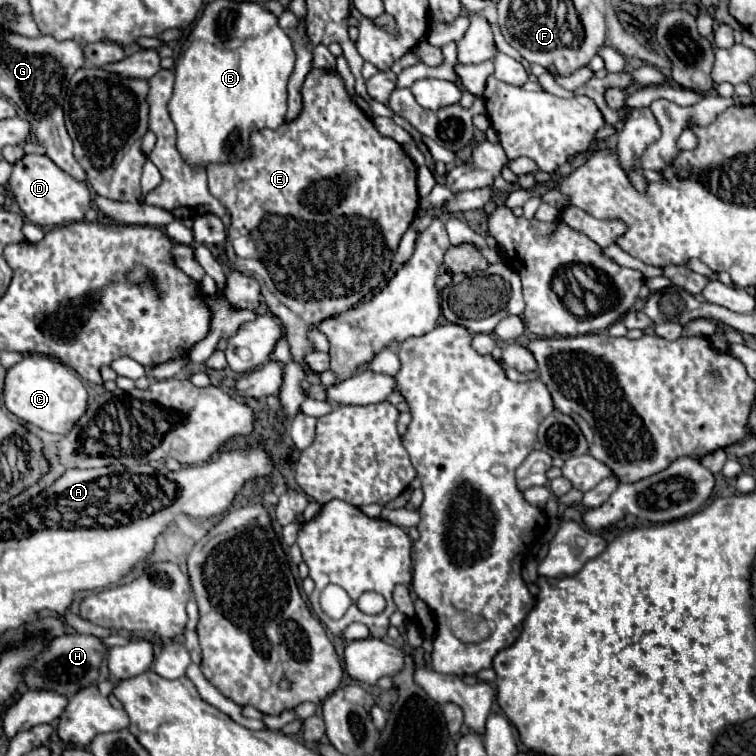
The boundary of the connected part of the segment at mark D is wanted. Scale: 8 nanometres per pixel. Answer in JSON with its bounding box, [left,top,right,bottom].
[9,154,93,228]

